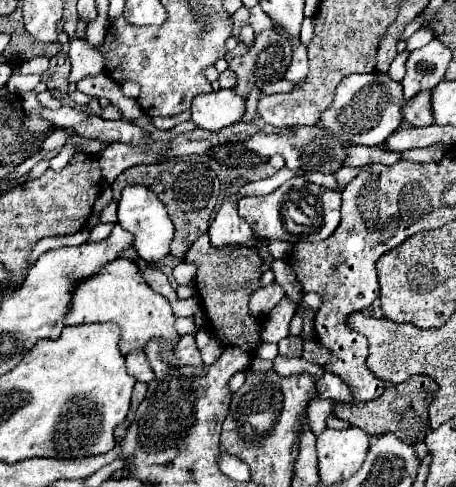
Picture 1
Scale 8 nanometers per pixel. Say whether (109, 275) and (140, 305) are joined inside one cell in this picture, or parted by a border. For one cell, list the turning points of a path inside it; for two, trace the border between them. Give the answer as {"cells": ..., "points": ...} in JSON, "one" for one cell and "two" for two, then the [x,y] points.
{"cells":"one","points":[[122,293]]}

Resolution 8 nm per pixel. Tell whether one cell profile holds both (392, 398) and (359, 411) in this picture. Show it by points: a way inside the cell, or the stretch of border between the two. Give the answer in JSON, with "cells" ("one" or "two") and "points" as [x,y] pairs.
{"cells":"one","points":[[377,409]]}

